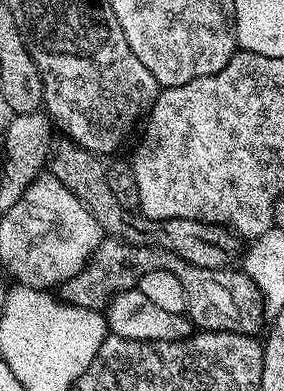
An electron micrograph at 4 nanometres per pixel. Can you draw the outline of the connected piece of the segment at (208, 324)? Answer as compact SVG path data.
M106 236L99 243L99 247L95 247L95 251L89 257L89 264L81 268L79 275L67 279L60 285L59 297L60 300L75 307L101 311L108 306L116 293L138 288L143 275L156 269L171 271L171 275L179 275L179 283L183 283L183 291L187 291L185 313L198 330L206 333L227 331L257 335L260 334L261 324L262 329L266 324L267 314L261 291L244 272L233 267L195 267L166 249L156 249L150 245L129 245L126 241L111 236Z

